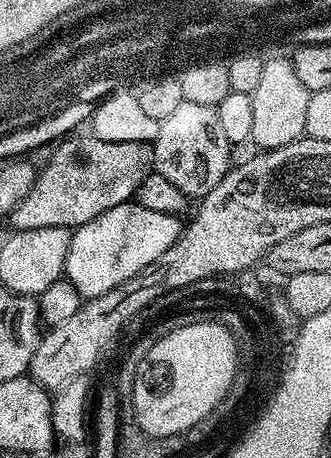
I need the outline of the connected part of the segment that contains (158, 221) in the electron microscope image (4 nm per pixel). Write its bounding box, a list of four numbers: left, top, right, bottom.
[64,201,182,300]

